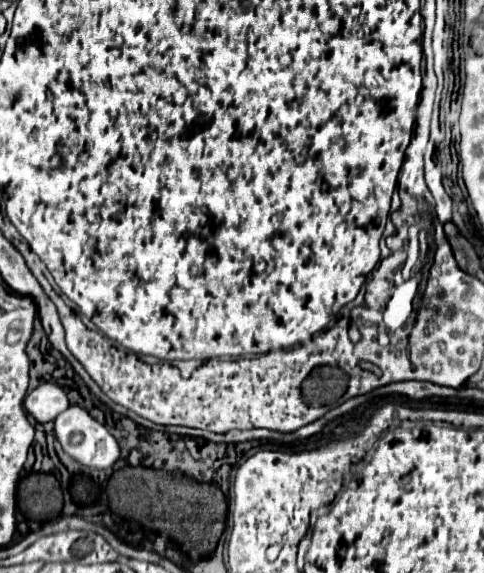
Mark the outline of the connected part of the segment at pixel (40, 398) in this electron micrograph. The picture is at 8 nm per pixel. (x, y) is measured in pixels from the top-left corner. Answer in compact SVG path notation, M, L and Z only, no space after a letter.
M44 383L26 395L24 407L38 423L48 423L68 407L68 397L58 385Z

